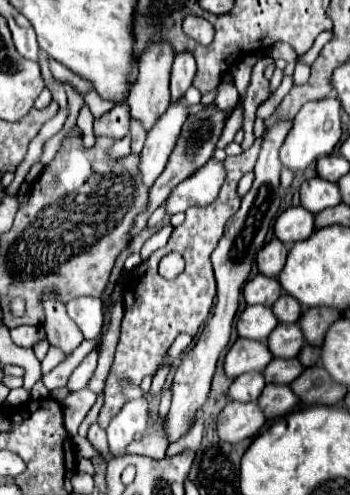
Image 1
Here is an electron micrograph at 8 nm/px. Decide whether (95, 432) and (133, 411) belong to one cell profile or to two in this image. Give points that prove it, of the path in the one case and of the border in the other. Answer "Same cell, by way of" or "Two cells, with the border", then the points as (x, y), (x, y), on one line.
Two cells, with the border (106, 430), (106, 438), (108, 439), (111, 457)

